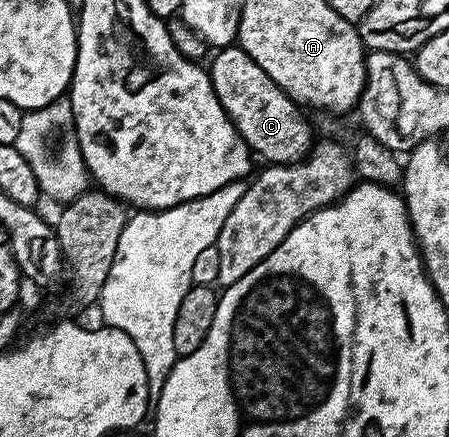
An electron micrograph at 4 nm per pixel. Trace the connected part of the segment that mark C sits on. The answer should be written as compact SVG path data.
M219 48L213 56L208 71L216 98L220 98L220 106L224 106L228 118L251 153L258 155L259 152L270 164L295 164L307 156L312 147L312 124L302 117L303 109L291 100L290 95L280 90L280 86L276 86L276 82L272 82L272 78L268 78L268 74L264 74L256 62L252 62L243 48Z

